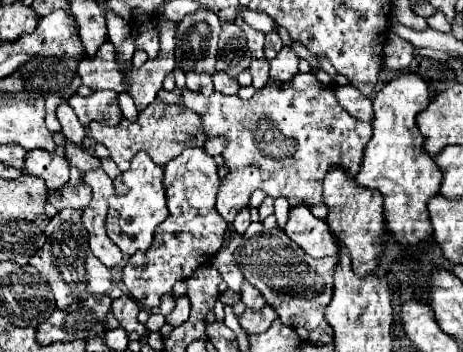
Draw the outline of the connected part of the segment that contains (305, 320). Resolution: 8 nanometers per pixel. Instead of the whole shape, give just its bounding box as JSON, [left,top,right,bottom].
[233,228,337,334]

